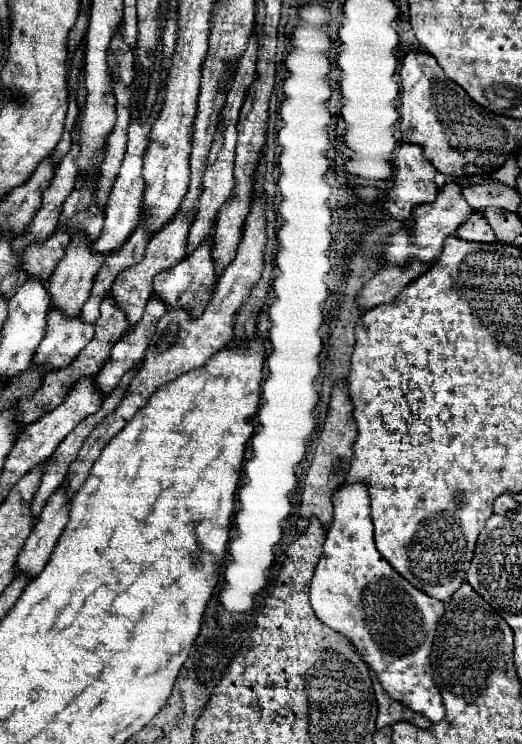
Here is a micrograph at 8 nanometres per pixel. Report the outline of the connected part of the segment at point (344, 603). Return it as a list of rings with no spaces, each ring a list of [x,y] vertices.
[[[344,483],[334,491],[334,519],[328,527],[328,535],[324,541],[322,557],[314,569],[314,577],[310,583],[310,603],[316,617],[330,625],[334,631],[346,635],[356,651],[364,657],[364,661],[376,671],[382,687],[388,695],[412,711],[426,715],[432,723],[438,723],[444,717],[444,705],[440,691],[432,679],[430,667],[430,651],[436,635],[436,623],[442,617],[442,601],[422,593],[414,585],[410,585],[388,561],[378,553],[374,545],[374,525],[370,521],[370,497],[364,483]]]

